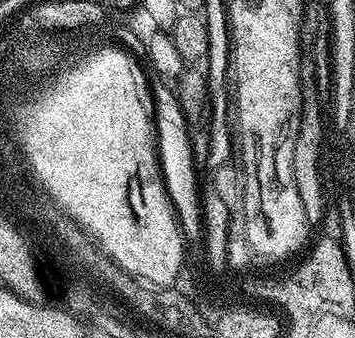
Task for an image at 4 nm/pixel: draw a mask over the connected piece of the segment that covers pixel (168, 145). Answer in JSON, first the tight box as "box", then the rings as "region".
{"box":[150,79,202,242],"region":[[[162,79],[150,81],[151,102],[153,105],[155,143],[158,150],[158,160],[161,164],[161,175],[164,178],[165,189],[172,200],[174,211],[178,216],[184,237],[190,242],[202,241],[202,203],[201,192],[197,190],[197,165],[191,154],[190,138],[186,133],[186,120],[179,106],[176,93]]]}

